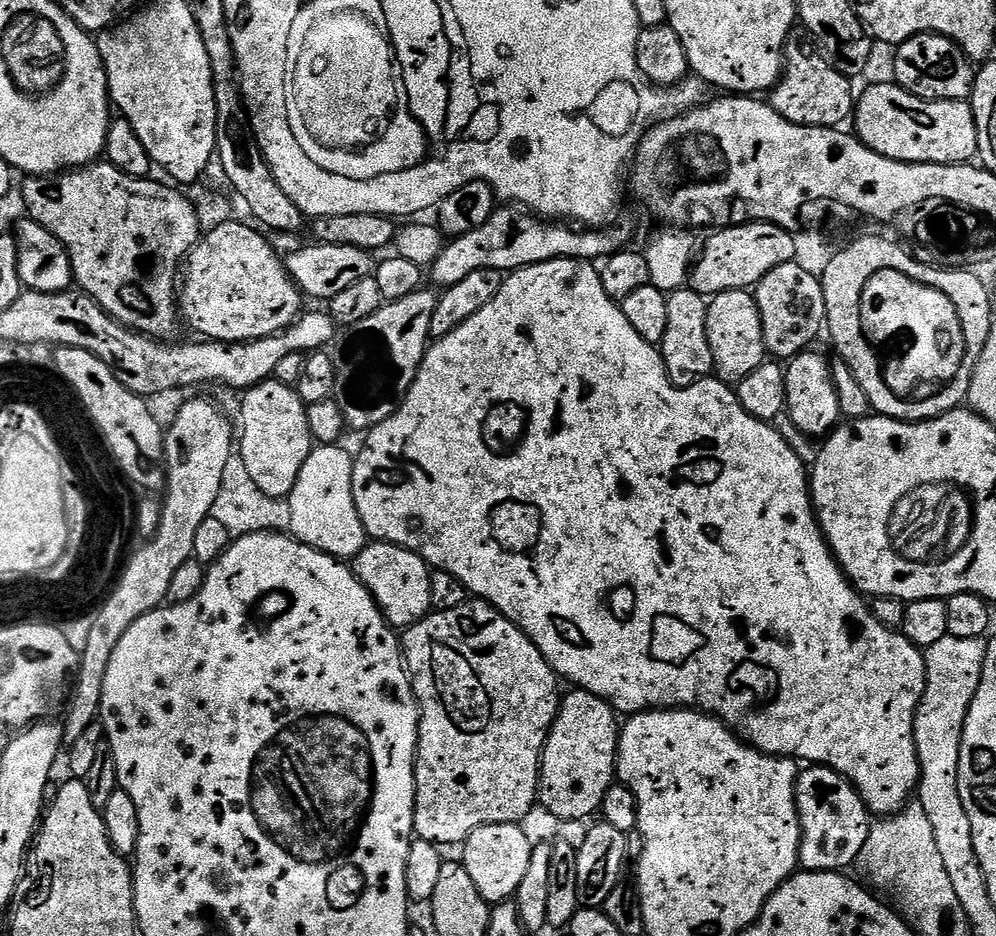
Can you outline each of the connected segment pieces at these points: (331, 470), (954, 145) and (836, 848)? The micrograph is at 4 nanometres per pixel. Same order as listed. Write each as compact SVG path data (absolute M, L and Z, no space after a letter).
M339 443L313 447L306 458L306 466L302 466L294 482L294 490L286 499L290 504L291 535L314 550L330 554L335 560L352 562L369 544L370 537L362 526L362 518L358 518L358 506L354 506L354 456L340 447Z
M895 82L872 84L854 104L854 135L870 150L911 164L966 164L977 155L978 130L968 100L923 100Z
M808 766L797 775L796 777L796 809L798 810L798 818L800 819L800 862L799 867L806 872L838 872L843 873L844 868L848 868L851 864L855 865L859 861L862 854L862 846L866 846L866 838L870 834L874 820L868 811L868 807L862 802L862 798L858 794L858 790L850 781L842 774L838 774L832 768L823 766Z

